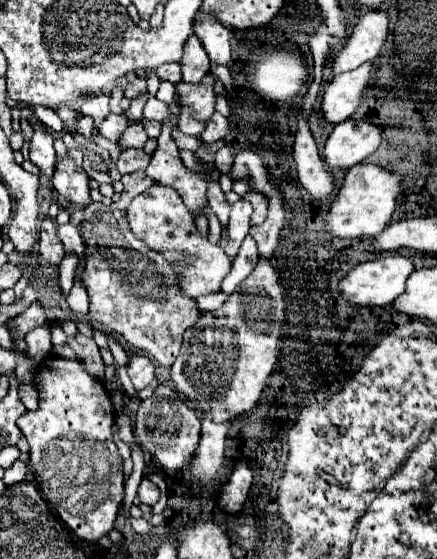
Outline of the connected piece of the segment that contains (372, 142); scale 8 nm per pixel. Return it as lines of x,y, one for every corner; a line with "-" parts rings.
346,119
334,127
324,147
330,169
350,169
372,155
382,143
382,127
368,119

